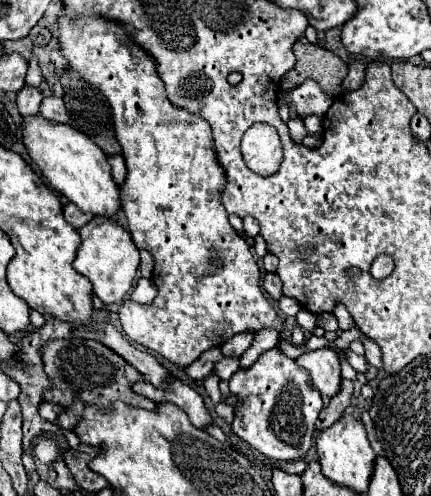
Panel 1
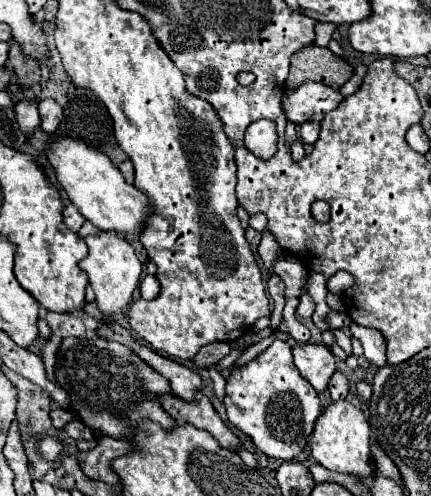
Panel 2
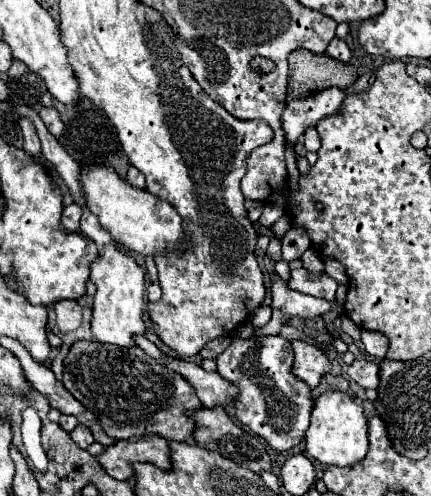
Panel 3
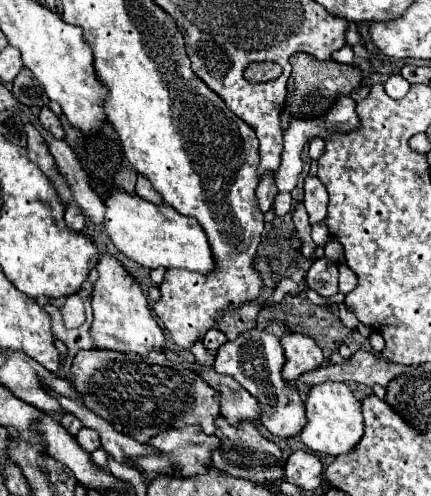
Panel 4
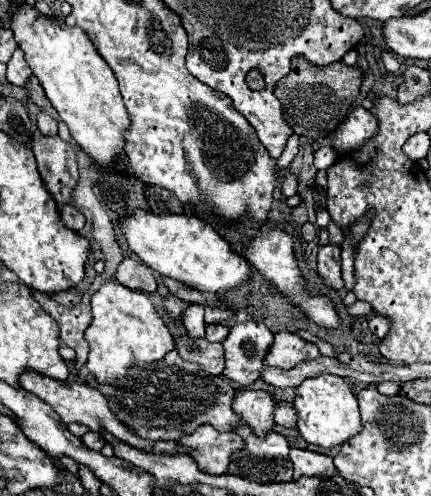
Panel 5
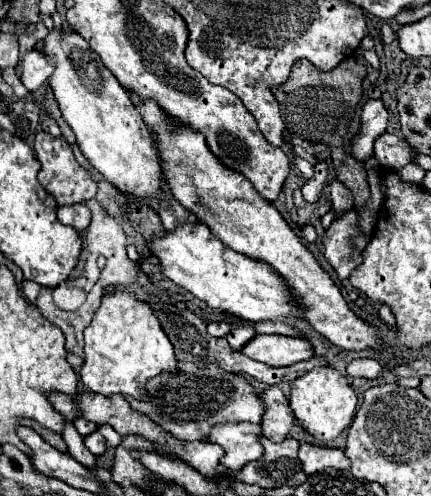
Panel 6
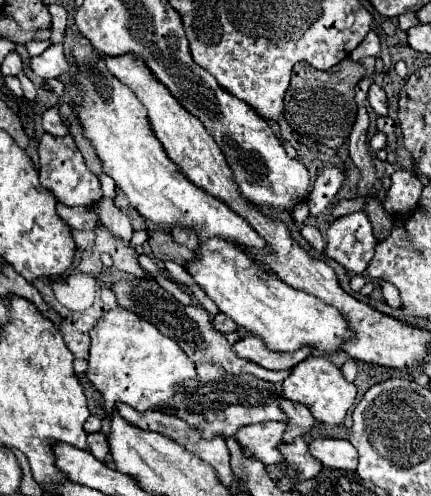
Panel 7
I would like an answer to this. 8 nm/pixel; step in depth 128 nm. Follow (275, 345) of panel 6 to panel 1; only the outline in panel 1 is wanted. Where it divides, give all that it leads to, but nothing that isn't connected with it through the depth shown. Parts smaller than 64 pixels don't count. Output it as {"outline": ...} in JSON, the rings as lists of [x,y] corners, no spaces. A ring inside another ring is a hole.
{"outline":[[[320,348],[296,358],[298,366],[310,372],[310,378],[320,394],[336,396],[340,392],[340,358],[332,348]]]}

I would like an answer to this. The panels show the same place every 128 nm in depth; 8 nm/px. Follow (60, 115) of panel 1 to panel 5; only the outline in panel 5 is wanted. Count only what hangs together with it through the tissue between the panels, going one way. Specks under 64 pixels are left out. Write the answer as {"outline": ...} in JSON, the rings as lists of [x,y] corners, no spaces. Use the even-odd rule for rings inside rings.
{"outline":[[[40,112],[38,114],[38,130],[46,136],[56,136],[58,134],[58,126],[56,126],[56,120],[52,116],[48,116],[46,112]]]}

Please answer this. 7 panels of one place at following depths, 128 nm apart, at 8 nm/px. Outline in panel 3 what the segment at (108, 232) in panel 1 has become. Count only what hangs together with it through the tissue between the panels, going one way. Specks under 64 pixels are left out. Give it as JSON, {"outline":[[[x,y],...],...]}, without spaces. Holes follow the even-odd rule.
{"outline":[[[84,206],[82,222],[80,222],[80,232],[94,240],[98,248],[98,260],[90,264],[90,280],[96,284],[96,294],[94,294],[94,312],[92,312],[92,332],[98,342],[104,344],[116,344],[116,346],[136,346],[132,336],[134,334],[144,334],[144,288],[146,288],[146,278],[144,270],[138,266],[138,262],[120,250],[116,240],[108,236],[108,232],[102,230],[98,218]]]}

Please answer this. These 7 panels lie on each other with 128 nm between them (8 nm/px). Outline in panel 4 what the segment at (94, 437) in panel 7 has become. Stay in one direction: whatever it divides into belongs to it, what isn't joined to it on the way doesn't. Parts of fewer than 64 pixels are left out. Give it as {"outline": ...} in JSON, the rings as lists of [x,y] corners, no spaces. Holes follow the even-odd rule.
{"outline":[[[82,428],[76,434],[76,442],[86,450],[86,452],[94,452],[96,448],[100,448],[100,438],[92,428]]]}

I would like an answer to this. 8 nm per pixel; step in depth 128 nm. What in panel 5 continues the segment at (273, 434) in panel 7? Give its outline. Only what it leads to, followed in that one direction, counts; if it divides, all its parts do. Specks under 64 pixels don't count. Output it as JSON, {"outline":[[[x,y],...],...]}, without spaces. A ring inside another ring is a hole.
{"outline":[[[202,424],[192,436],[184,436],[184,440],[176,442],[180,448],[186,448],[198,468],[208,474],[224,474],[230,464],[230,454],[244,446],[236,432],[216,432],[208,424]]]}

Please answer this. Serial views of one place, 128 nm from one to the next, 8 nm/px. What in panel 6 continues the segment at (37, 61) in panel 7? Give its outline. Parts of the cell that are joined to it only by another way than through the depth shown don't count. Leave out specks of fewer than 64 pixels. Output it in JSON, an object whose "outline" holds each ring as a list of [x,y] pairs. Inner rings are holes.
{"outline":[[[30,50],[28,54],[24,54],[16,64],[16,68],[20,68],[20,80],[28,88],[28,92],[38,90],[52,74],[52,66],[36,50]]]}

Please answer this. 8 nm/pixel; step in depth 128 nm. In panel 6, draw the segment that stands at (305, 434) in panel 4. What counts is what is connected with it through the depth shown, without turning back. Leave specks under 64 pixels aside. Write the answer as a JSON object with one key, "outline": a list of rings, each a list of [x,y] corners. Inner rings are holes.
{"outline":[[[332,366],[310,370],[298,380],[290,382],[290,408],[294,412],[296,422],[300,422],[300,426],[306,432],[310,432],[316,440],[322,442],[338,438],[344,432],[344,428],[348,428],[356,412],[356,402],[356,392],[348,384],[346,376],[342,376]]]}

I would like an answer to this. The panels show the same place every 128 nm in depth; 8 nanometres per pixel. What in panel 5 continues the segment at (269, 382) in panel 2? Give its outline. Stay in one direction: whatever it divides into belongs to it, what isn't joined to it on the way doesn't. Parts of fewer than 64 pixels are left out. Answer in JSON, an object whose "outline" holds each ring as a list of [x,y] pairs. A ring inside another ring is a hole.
{"outline":[[[242,322],[230,326],[224,344],[224,376],[240,386],[250,386],[264,370],[264,356],[272,346],[274,334],[262,322]],[[278,402],[274,410],[274,422],[282,428],[296,428],[296,410],[292,408],[292,404]]]}

